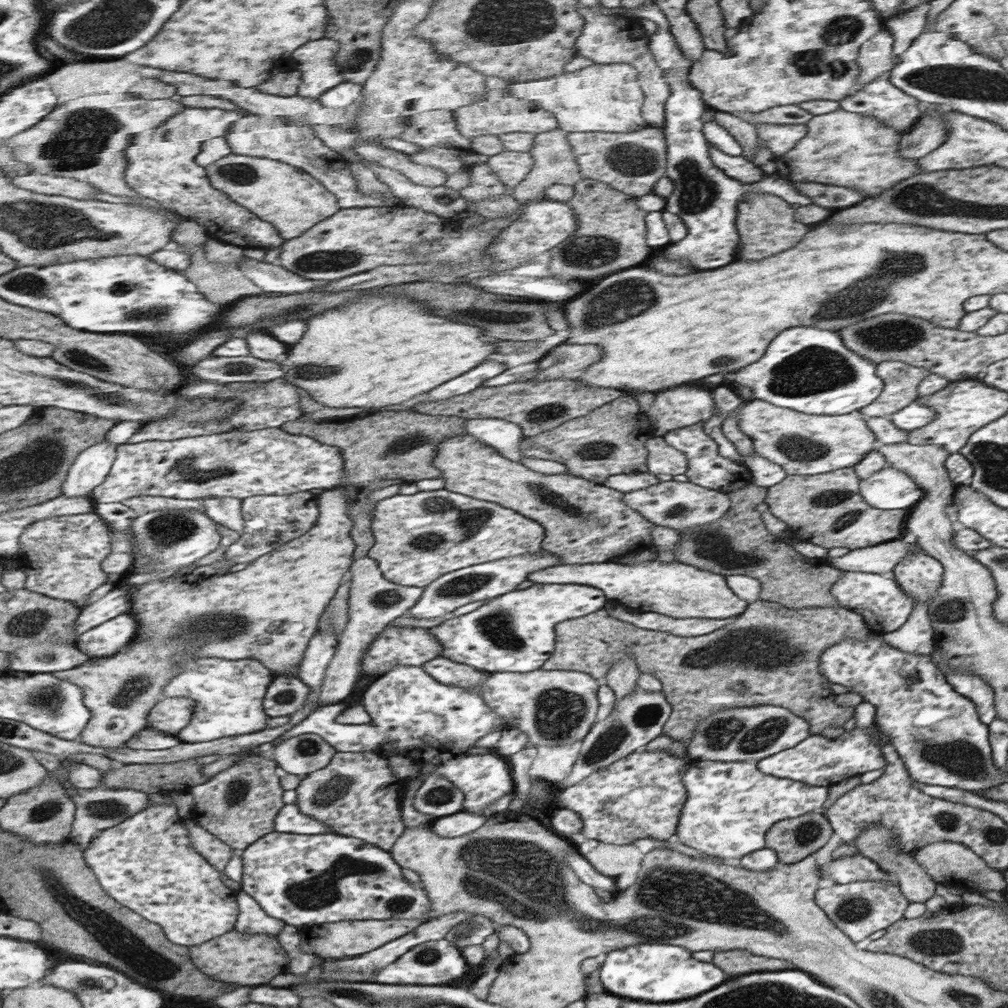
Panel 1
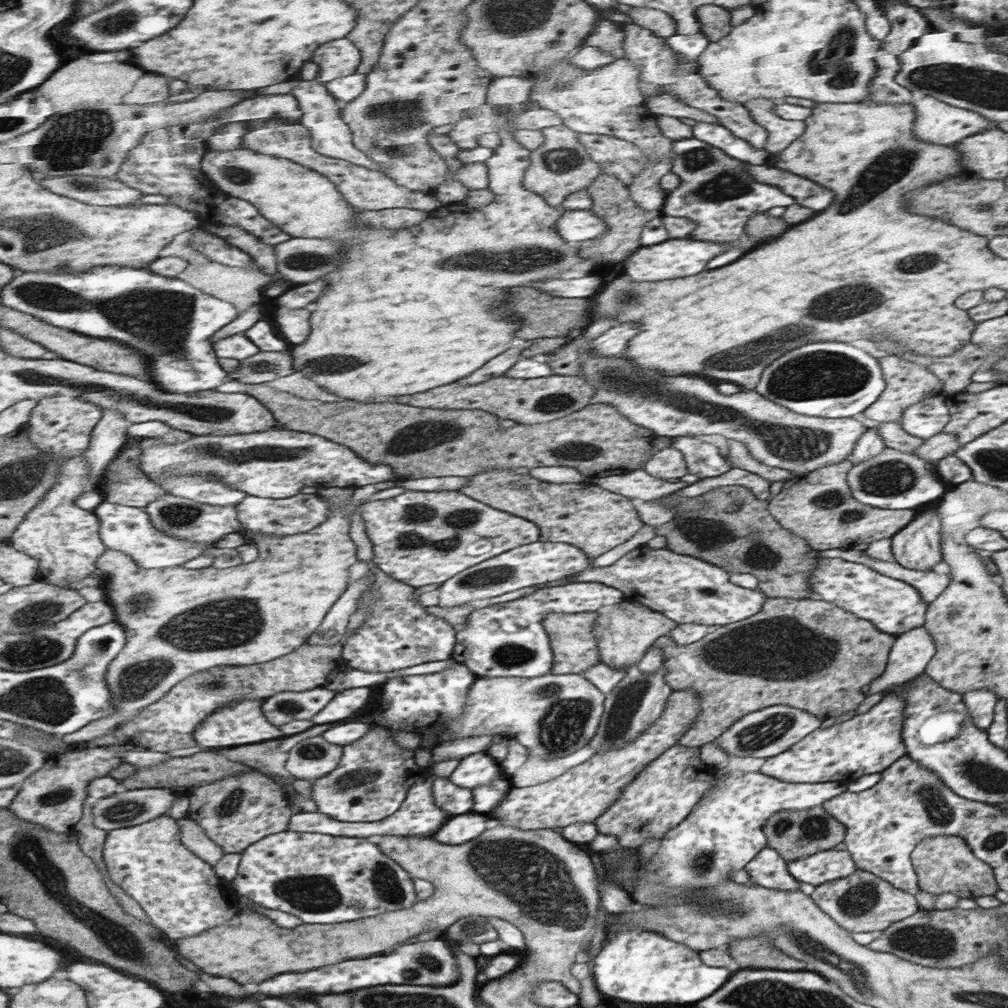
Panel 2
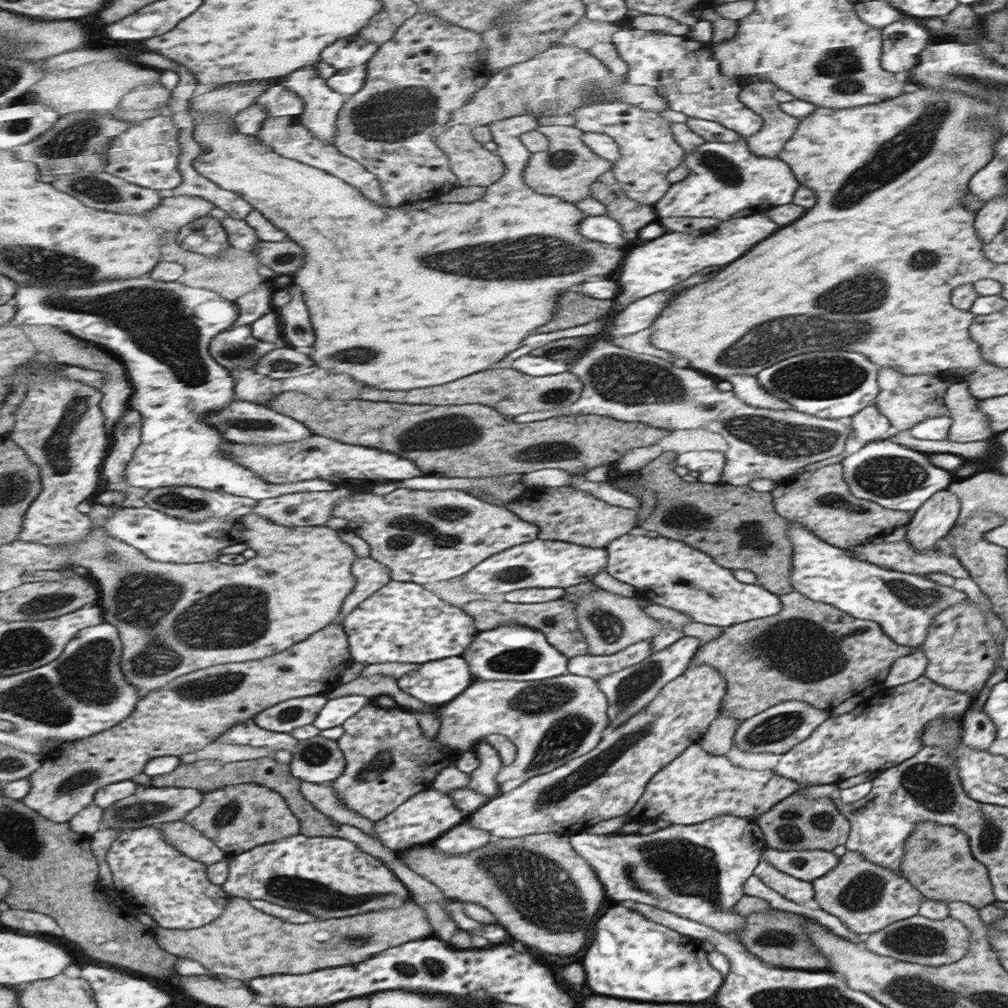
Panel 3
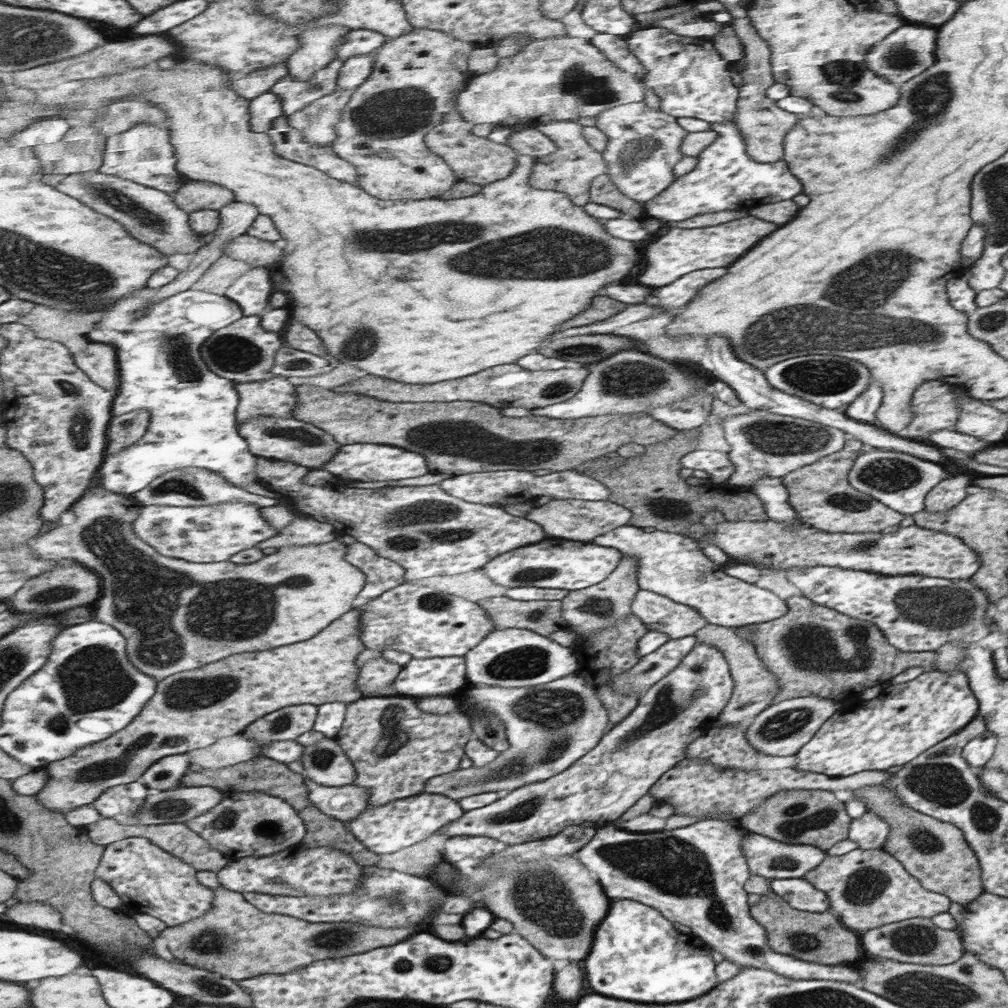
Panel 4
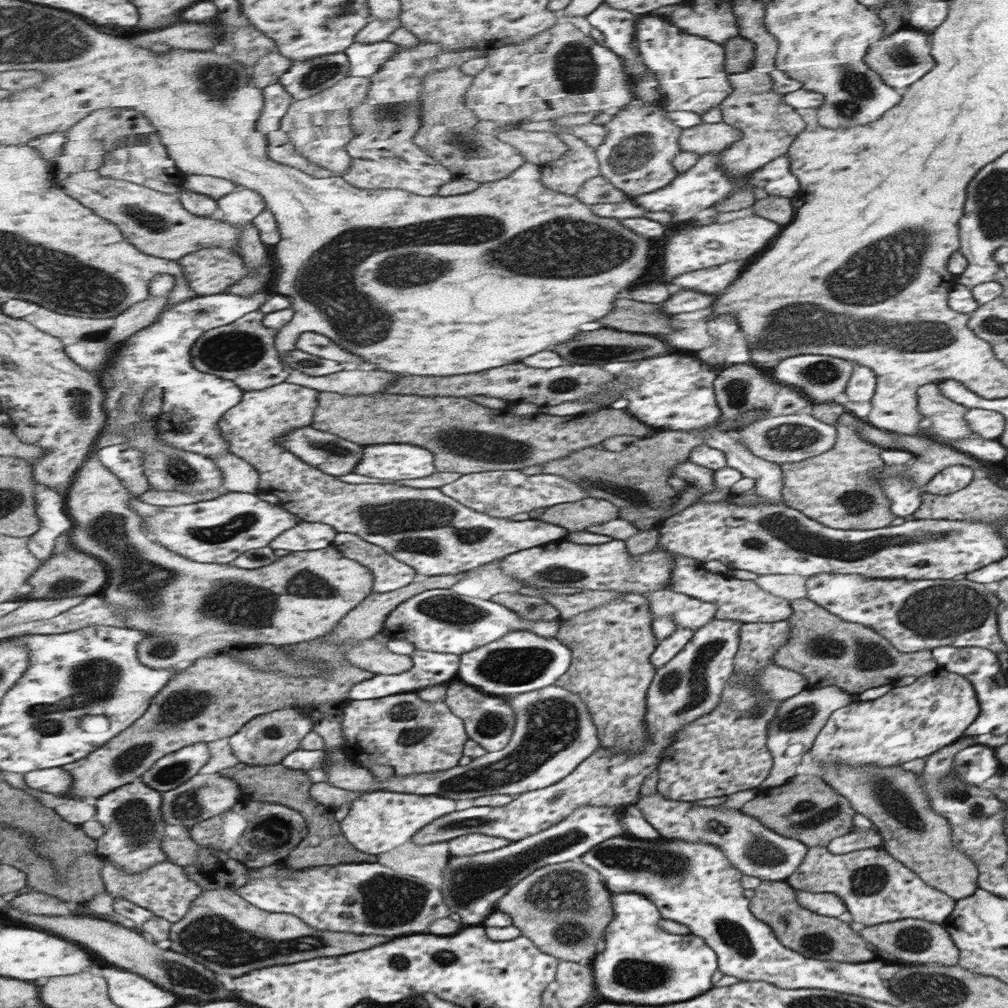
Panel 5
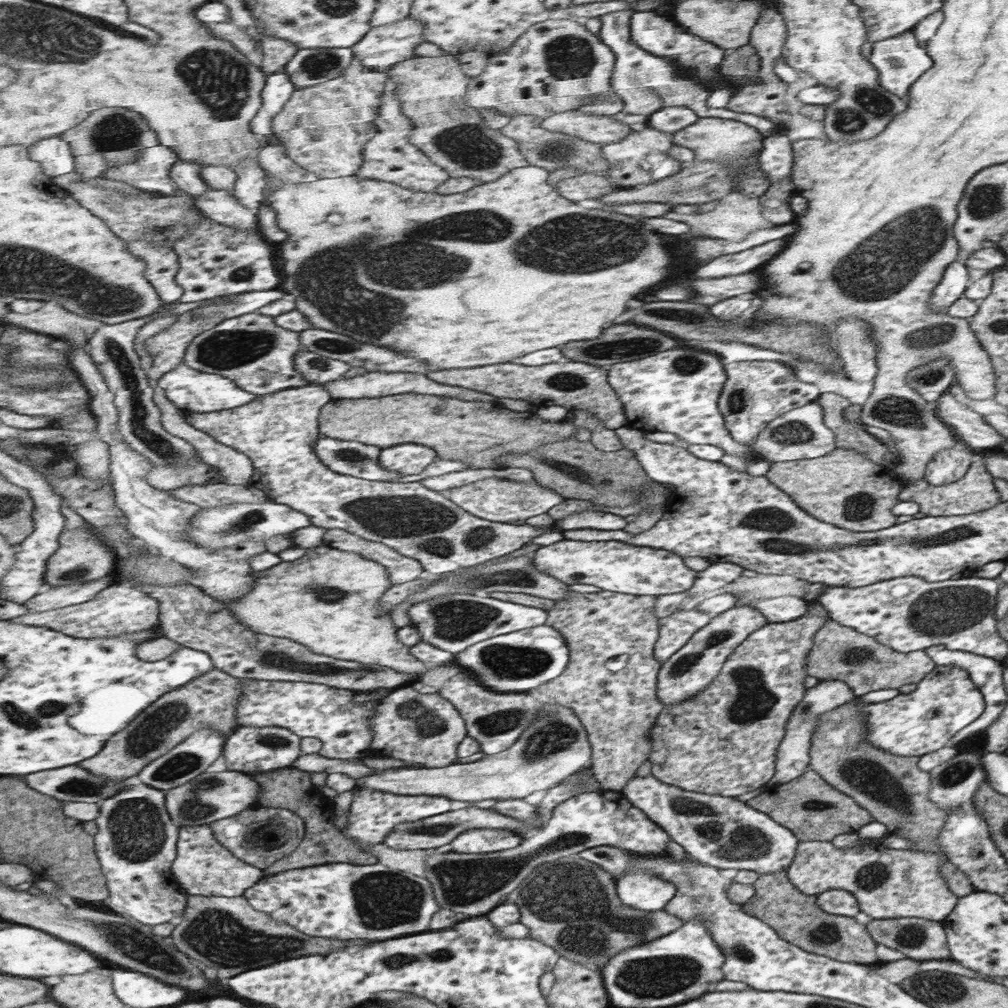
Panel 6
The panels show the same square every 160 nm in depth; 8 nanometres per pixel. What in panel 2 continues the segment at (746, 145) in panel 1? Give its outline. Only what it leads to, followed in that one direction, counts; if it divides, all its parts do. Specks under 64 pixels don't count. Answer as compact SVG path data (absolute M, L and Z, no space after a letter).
M659 95L647 99L647 110L655 116L669 116L673 118L688 118L696 122L719 124L713 116L702 110L691 108L670 95Z

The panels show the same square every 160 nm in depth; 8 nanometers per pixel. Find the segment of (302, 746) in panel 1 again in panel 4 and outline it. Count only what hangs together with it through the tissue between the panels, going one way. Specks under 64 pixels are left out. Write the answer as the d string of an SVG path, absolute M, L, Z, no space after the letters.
M335 738L307 746L301 760L309 779L323 786L345 786L358 780L358 770Z

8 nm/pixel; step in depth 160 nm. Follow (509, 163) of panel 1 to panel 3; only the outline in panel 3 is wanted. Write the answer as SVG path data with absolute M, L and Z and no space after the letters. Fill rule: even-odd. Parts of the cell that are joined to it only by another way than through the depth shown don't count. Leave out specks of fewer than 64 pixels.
M535 115L515 116L491 122L491 125L489 125L494 137L493 141L498 147L496 153L501 157L503 163L506 164L506 174L503 175L502 180L495 182L495 184L487 188L488 192L485 197L472 203L439 202L424 211L409 210L405 207L395 208L378 205L374 200L365 197L355 186L347 184L345 180L341 180L338 176L325 172L323 169L299 163L297 160L283 157L279 152L263 144L255 136L237 134L235 121L233 121L234 118L211 118L211 120L199 121L199 124L195 125L194 140L199 144L202 152L194 159L192 166L198 171L200 176L204 176L221 189L236 193L253 208L263 212L273 224L279 224L278 227L283 228L287 232L288 239L301 242L300 245L305 252L305 264L303 264L303 268L299 268L294 274L293 281L303 292L303 302L307 303L309 317L313 320L315 332L317 332L317 338L319 338L317 344L313 346L315 354L311 353L311 358L315 358L317 367L329 368L333 374L351 374L355 380L359 380L363 384L369 384L369 386L383 388L383 390L413 390L413 388L427 388L427 386L447 384L447 382L459 380L463 376L469 376L469 374L475 374L475 372L481 372L481 370L489 370L493 364L501 362L505 356L509 356L511 352L519 350L523 346L523 341L528 336L539 332L539 328L542 328L554 319L556 312L558 312L558 300L560 300L560 296L564 292L574 290L573 286L589 282L591 278L595 278L599 274L605 278L605 274L613 272L617 268L619 260L621 260L623 252L619 248L605 248L600 242L592 241L583 233L580 233L580 224L587 218L587 214L576 203L557 196L537 194L537 192L533 192L525 184L523 174L525 174L525 168L527 168L527 164L531 160L532 153L523 145L522 135L539 128L536 118L537 116ZM539 236L547 236L547 240L543 240L543 244L527 244L527 240L539 240ZM407 248L415 248L415 252L419 252L421 258L415 258L415 256L409 258L407 252L405 252ZM483 250L485 250L485 254ZM437 264L440 266L437 266ZM467 264L473 266L473 268L469 268ZM505 266L511 268L511 278L509 280L507 280ZM459 274L467 276L459 276ZM559 274L563 274L563 276L559 276ZM483 275L485 275L485 278L483 278Z

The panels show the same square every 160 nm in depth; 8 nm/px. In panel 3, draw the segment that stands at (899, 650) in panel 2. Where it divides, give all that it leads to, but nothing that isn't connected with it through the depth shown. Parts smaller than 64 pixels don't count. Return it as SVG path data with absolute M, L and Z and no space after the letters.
M911 646L914 652L907 656L899 656L889 668L889 672L882 680L882 684L887 690L893 687L911 682L925 673L927 667L927 656L924 655L920 646Z

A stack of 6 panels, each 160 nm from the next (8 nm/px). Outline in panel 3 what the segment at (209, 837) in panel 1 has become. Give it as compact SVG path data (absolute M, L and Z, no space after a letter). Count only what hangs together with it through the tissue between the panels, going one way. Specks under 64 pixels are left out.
M185 820L163 823L160 828L162 828L169 844L179 849L179 852L207 866L217 864L217 862L230 857L215 844L214 840L205 836Z

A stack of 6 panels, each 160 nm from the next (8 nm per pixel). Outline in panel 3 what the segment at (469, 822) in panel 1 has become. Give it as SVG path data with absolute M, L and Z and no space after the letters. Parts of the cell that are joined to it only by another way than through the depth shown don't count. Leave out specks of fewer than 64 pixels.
M461 824L459 828L453 828L443 838L437 840L435 848L447 854L467 854L473 850L479 850L491 842L491 834L471 828L469 824Z

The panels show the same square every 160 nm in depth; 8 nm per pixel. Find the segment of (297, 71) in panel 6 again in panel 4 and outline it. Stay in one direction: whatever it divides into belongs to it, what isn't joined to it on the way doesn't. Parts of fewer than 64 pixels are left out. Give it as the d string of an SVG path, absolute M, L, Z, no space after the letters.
M337 58L306 81L294 79L291 73L281 78L271 91L282 98L285 115L303 112L312 102L337 91L339 75L344 64L343 59Z

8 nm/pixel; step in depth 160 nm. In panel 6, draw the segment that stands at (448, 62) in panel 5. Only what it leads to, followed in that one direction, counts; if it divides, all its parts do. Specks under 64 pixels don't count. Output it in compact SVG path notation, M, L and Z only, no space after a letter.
M394 83L384 93L382 108L374 123L379 128L379 133L375 135L375 139L369 140L363 149L364 165L358 172L357 178L394 183L411 191L427 193L435 193L441 184L450 180L450 172L431 160L426 153L410 141L415 126L402 111L402 102L396 98Z

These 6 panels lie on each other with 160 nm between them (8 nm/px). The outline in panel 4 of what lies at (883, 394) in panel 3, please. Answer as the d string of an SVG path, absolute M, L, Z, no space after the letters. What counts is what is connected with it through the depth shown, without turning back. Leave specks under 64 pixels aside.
M926 380L911 396L912 422L907 438L923 441L933 430L953 428L960 408L950 385L941 380Z

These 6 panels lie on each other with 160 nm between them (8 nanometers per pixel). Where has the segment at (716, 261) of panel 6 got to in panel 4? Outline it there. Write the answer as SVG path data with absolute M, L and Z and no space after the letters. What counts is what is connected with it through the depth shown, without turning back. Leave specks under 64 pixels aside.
M705 268L705 270L695 270L689 274L683 274L681 278L673 280L671 284L657 288L657 292L655 292L657 308L671 310L671 308L687 304L705 284L721 278L723 274L725 274L725 268Z

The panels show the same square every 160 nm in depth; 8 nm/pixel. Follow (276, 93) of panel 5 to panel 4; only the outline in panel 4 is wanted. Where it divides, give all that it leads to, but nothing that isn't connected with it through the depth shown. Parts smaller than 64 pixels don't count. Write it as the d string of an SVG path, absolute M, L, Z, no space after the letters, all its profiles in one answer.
M273 91L254 98L250 107L251 128L255 133L267 134L273 122L286 114L282 98Z

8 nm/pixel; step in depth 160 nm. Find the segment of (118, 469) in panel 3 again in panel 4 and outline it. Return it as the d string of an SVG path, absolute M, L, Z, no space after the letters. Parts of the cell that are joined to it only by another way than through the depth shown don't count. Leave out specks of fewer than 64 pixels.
M141 408L141 410L135 410L122 414L121 416L115 416L110 422L109 430L109 447L106 450L107 457L113 456L120 450L135 444L138 440L141 440L147 432L147 426L151 422L151 412Z

